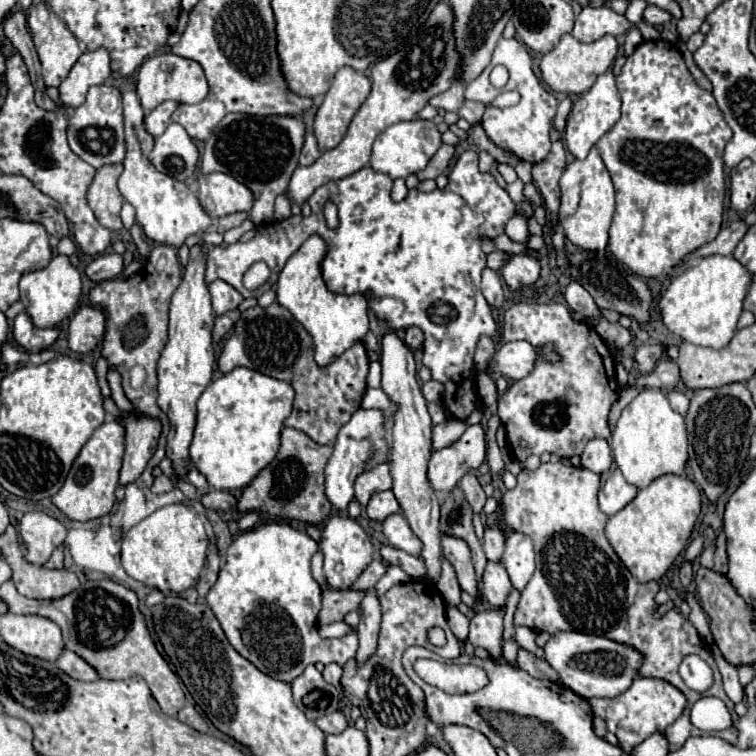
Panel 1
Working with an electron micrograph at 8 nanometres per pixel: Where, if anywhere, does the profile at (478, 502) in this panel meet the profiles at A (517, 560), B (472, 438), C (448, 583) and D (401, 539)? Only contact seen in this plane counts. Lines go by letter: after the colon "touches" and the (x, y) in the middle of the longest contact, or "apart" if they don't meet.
A: apart
B: touches (463, 476)
C: apart
D: apart

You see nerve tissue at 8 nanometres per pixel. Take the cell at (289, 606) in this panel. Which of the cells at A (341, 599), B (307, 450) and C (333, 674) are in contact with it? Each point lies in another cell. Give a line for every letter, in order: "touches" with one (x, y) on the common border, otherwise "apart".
A: touches (320, 609)
B: touches (283, 520)
C: touches (334, 662)

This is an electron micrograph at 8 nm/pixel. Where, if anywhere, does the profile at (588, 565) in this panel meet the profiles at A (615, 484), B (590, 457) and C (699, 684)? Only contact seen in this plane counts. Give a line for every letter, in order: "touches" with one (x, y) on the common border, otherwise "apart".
A: touches (598, 500)
B: touches (591, 470)
C: touches (686, 682)

